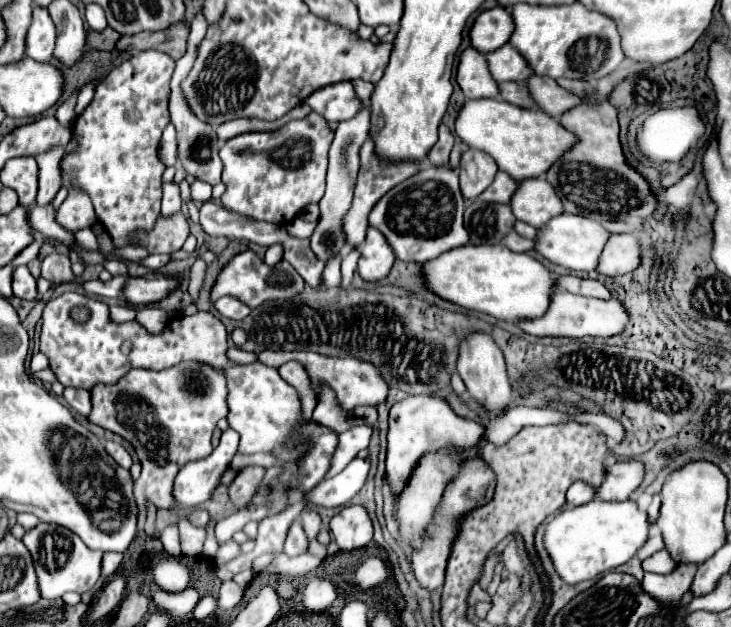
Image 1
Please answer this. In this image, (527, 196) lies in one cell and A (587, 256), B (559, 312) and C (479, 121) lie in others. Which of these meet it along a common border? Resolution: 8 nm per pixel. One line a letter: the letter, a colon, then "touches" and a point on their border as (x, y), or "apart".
A: touches (550, 218)
B: apart
C: touches (530, 177)

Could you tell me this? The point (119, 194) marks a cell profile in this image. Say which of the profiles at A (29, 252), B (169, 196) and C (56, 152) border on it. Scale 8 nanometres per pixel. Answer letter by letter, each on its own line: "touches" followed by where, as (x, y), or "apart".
A: apart
B: touches (161, 197)
C: touches (61, 168)

